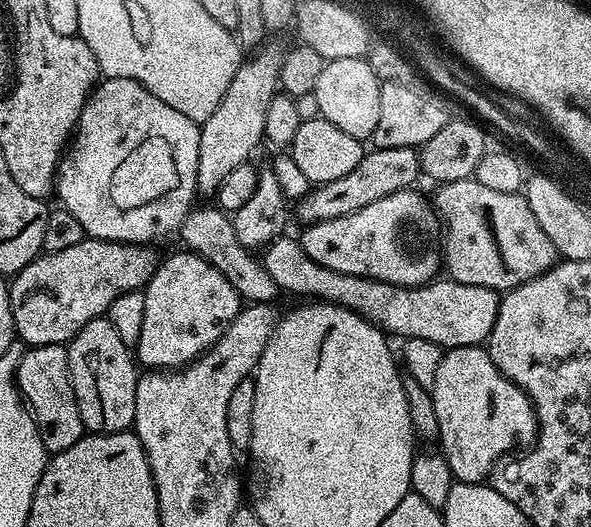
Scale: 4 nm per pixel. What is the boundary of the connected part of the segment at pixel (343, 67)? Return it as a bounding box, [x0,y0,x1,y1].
[313,58,380,140]

